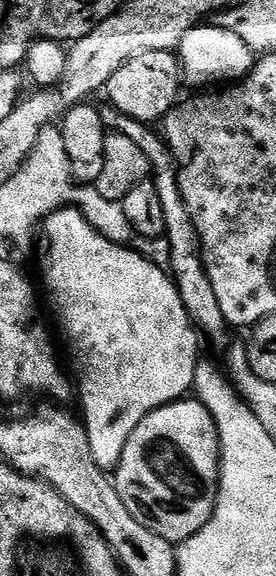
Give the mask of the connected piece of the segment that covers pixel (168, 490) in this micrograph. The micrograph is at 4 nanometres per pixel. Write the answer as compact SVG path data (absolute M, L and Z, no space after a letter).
M181 399L148 413L134 427L134 435L130 435L126 451L122 451L120 465L114 470L114 484L118 495L122 495L122 503L126 503L126 511L142 527L150 527L154 535L179 543L202 531L214 511L216 492L220 490L220 436L204 404L195 399Z

